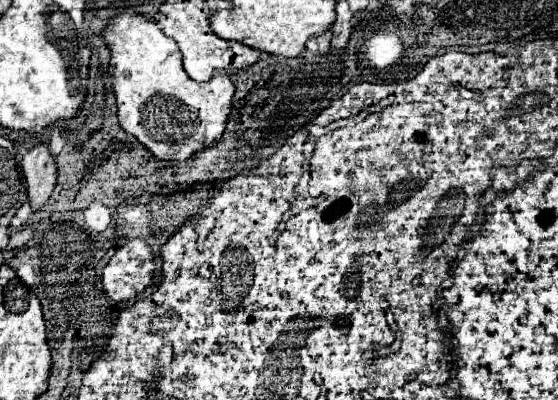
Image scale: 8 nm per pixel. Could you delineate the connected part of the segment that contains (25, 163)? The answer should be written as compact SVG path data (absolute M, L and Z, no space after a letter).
M39 143L27 151L27 155L21 161L21 167L27 183L29 203L33 211L37 211L53 193L53 187L57 181L57 161L51 155L49 145Z

